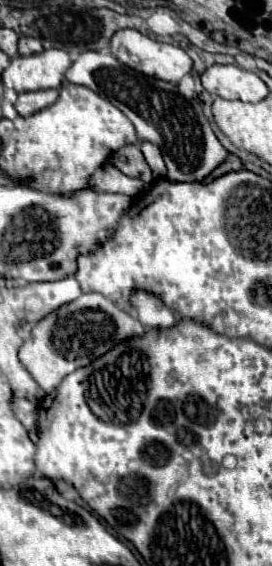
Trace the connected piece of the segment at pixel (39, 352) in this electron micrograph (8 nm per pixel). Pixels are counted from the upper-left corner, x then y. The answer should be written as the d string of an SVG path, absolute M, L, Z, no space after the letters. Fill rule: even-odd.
M83 293L79 299L61 305L61 309L37 321L37 325L31 329L31 337L19 349L19 361L39 383L39 387L45 393L51 393L63 381L63 377L89 365L123 339L141 335L143 331L143 325L133 315L113 305L113 301L101 293Z

